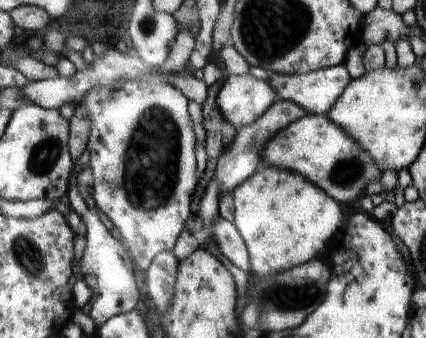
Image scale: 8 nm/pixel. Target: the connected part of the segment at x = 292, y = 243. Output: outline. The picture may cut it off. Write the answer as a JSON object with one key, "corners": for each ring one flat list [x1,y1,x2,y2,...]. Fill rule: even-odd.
{"corners":[[258,168,250,180,240,184,232,192,234,202,234,220,238,236,242,238,248,260,250,260,250,276,270,276,292,266,298,266,312,256,320,254,326,242,334,236,340,222,338,204,328,198,322,190,300,178,298,174,290,174,284,170]]}

